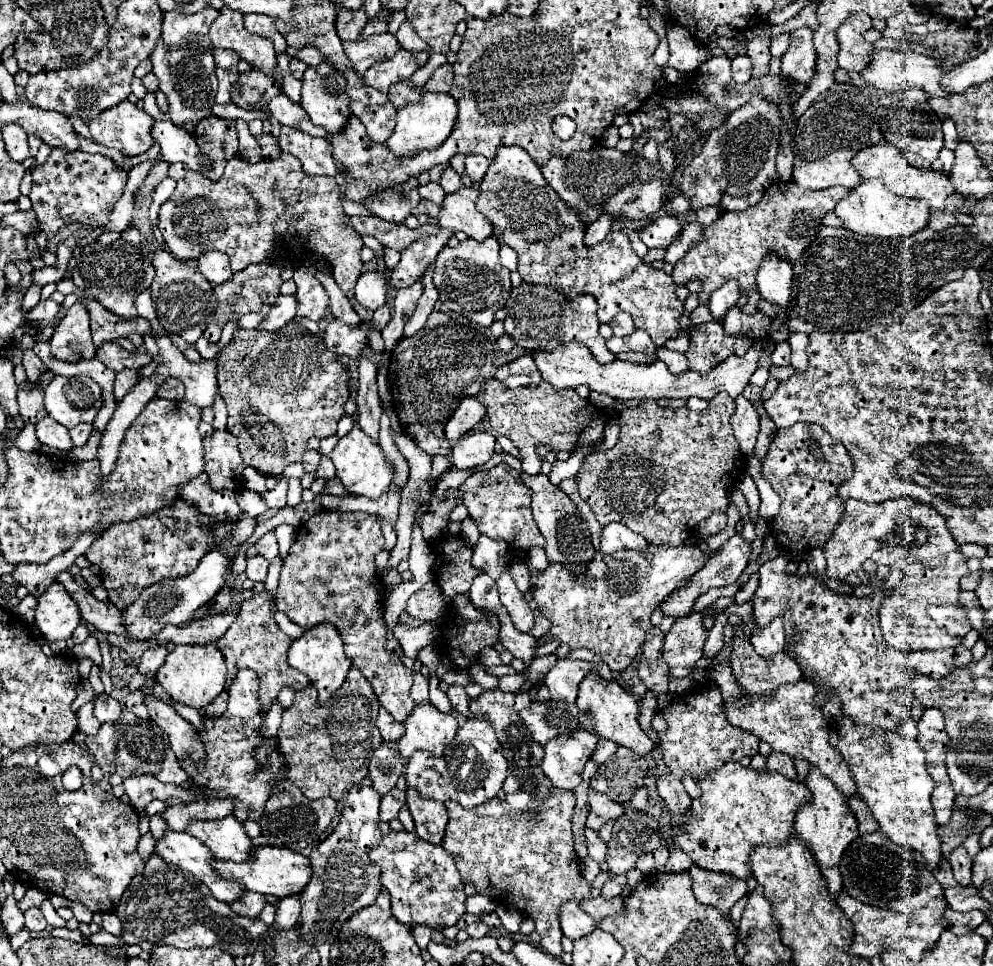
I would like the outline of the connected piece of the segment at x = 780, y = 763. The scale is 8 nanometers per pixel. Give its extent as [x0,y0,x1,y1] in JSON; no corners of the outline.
[767,751,797,779]

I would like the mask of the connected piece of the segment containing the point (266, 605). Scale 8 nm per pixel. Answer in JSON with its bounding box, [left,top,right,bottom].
[219,589,311,713]

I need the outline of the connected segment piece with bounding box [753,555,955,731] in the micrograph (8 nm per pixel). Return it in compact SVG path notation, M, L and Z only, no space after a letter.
M779 555L761 565L753 607L757 625L767 625L775 615L783 615L787 641L795 637L795 661L803 669L817 671L827 685L833 687L843 703L845 715L849 715L857 725L877 725L893 731L897 719L905 715L913 699L907 683L923 671L931 677L947 675L955 668L955 649L901 653L889 647L879 629L881 599L883 595L879 591L865 599L855 595L839 595L813 573L807 573L805 577L787 575Z

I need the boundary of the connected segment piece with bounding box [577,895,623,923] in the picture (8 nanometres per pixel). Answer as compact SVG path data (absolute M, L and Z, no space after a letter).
M601 895L599 897L589 897L589 899L581 899L577 901L579 907L589 915L593 917L597 923L609 915L617 915L621 909L623 909L623 897L617 897L617 899L603 899Z

